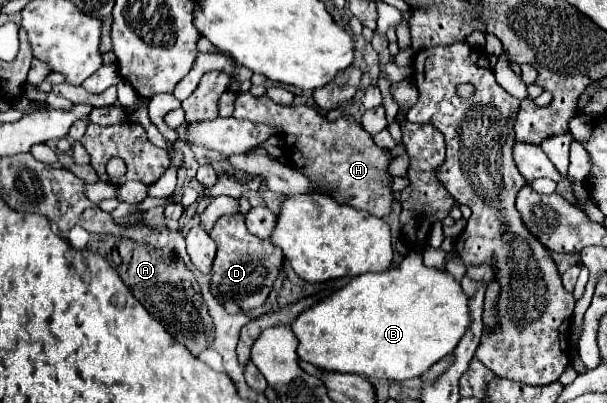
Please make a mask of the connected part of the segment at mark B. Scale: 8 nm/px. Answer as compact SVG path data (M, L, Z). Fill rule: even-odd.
M410 251L404 261L384 273L362 273L354 277L346 287L328 295L324 301L302 311L292 323L292 331L298 337L300 359L340 373L356 373L368 379L404 381L420 377L434 363L454 351L462 335L472 325L468 297L460 283L444 269L432 269L422 263L420 251Z

